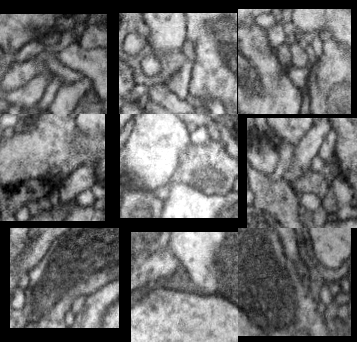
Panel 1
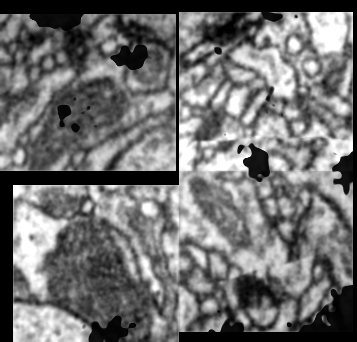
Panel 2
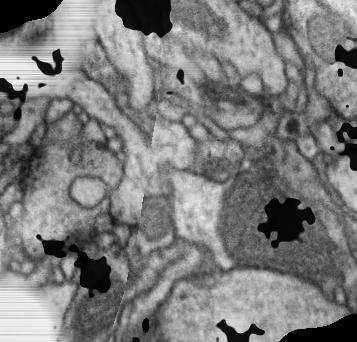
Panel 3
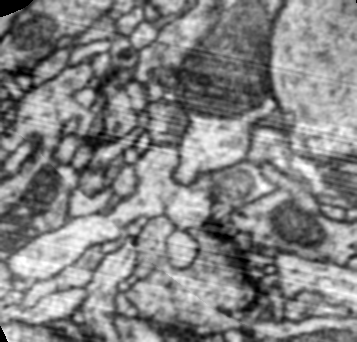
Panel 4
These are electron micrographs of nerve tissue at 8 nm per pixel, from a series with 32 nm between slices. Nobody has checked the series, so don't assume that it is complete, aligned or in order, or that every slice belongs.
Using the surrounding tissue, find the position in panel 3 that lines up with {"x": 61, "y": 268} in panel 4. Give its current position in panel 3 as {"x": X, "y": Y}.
{"x": 103, "y": 48}

